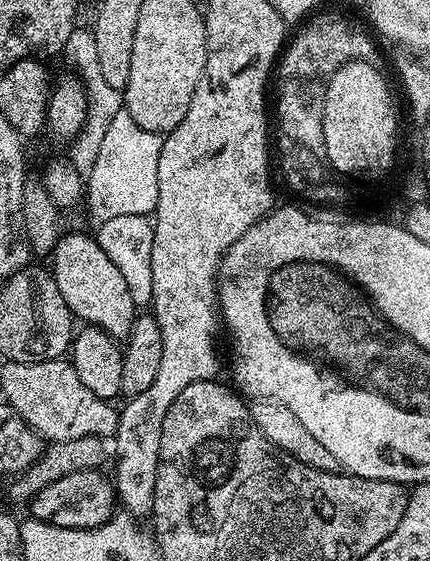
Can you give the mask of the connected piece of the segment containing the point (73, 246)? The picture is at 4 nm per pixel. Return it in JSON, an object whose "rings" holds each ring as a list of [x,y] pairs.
{"rings":[[[65,232],[56,244],[55,251],[50,254],[50,272],[58,283],[58,291],[62,291],[62,299],[66,299],[66,307],[70,307],[73,318],[84,325],[93,325],[117,339],[126,339],[134,327],[138,316],[138,307],[130,297],[130,290],[118,267],[114,267],[113,260],[102,251],[97,238],[84,233]]]}

